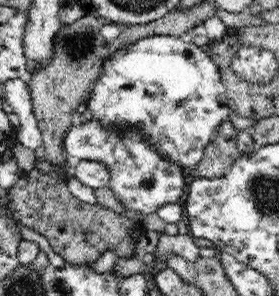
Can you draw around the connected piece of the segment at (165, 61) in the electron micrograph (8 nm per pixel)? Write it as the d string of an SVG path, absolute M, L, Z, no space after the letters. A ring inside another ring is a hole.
M146 37L106 59L101 75L92 85L92 91L86 95L86 115L92 114L101 125L140 126L150 147L165 159L177 162L177 165L185 169L186 175L195 176L206 145L218 131L219 125L229 121L231 110L225 91L219 67L201 47L184 41L182 37Z

